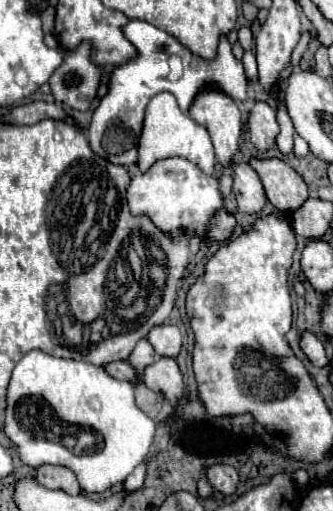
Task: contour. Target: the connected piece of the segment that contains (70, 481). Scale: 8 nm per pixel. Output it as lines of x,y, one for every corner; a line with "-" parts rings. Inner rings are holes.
62,465
38,467
36,479
48,489
64,489
66,493
72,493
72,495
80,493
80,485
76,481
76,475
68,467
62,467

